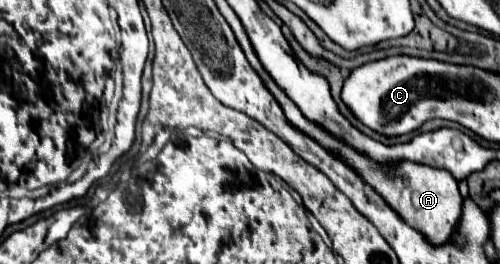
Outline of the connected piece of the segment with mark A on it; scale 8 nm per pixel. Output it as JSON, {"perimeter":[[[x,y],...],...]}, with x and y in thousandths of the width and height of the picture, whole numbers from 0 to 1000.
{"perimeter":[[[806,614],[790,652],[790,667],[770,674],[762,659],[762,682],[754,689],[754,735],[814,841],[822,864],[838,871],[854,917],[866,932],[894,924],[902,902],[910,848],[922,826],[922,780],[926,780],[926,742],[918,735],[910,674],[894,644],[874,644],[862,629],[846,621],[826,621],[826,614]]]}

